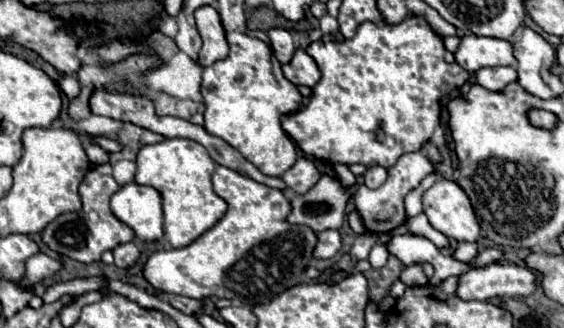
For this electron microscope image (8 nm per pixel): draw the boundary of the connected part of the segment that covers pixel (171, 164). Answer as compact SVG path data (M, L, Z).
M164 139L156 145L146 145L140 149L136 159L136 183L150 185L162 193L164 201L164 237L174 247L186 247L210 227L214 227L228 205L220 199L212 189L212 173L216 163L208 155L208 151L190 139Z

